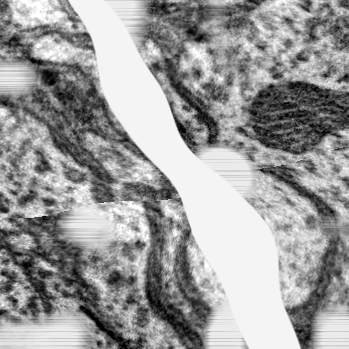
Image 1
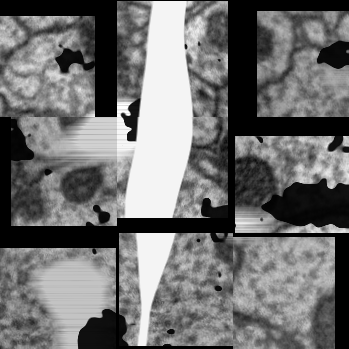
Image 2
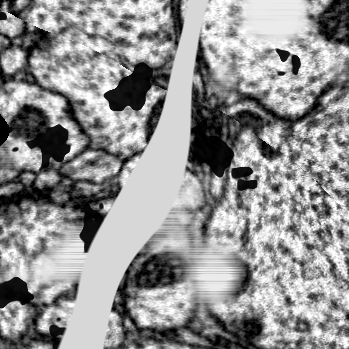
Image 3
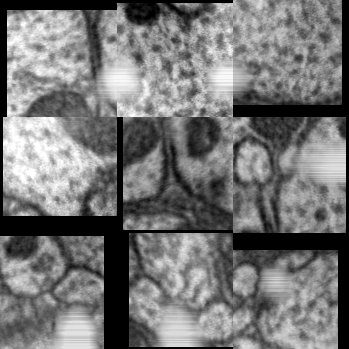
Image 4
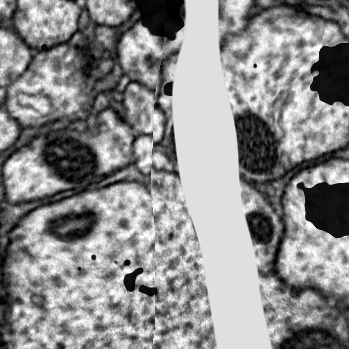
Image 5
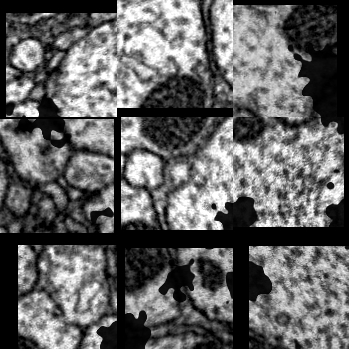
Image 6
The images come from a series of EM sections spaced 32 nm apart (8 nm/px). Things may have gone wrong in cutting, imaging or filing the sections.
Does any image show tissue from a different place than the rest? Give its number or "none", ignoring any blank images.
1

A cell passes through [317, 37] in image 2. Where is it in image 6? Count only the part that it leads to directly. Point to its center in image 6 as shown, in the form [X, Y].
[14, 93]

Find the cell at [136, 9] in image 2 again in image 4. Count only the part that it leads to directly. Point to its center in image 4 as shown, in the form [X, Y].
[2, 301]

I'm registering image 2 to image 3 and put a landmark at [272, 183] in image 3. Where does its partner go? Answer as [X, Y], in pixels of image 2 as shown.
[192, 243]

